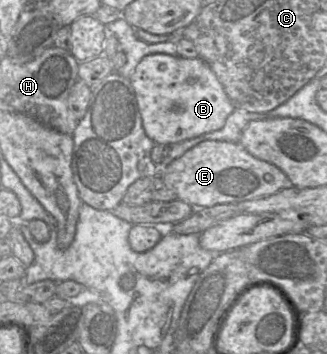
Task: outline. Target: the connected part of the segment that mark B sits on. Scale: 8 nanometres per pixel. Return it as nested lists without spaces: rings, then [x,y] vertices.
[[[167,54],[146,55],[136,66],[134,73],[130,77],[130,81],[135,92],[136,102],[141,115],[143,129],[146,135],[151,140],[153,140],[155,144],[158,143],[158,144],[172,145],[184,140],[198,137],[200,135],[209,132],[217,131],[224,126],[226,119],[235,109],[233,103],[227,96],[223,86],[217,79],[215,73],[211,70],[211,68],[207,65],[207,63],[203,61],[200,57],[189,59],[189,58],[180,57],[178,55],[177,56],[171,56]]]

